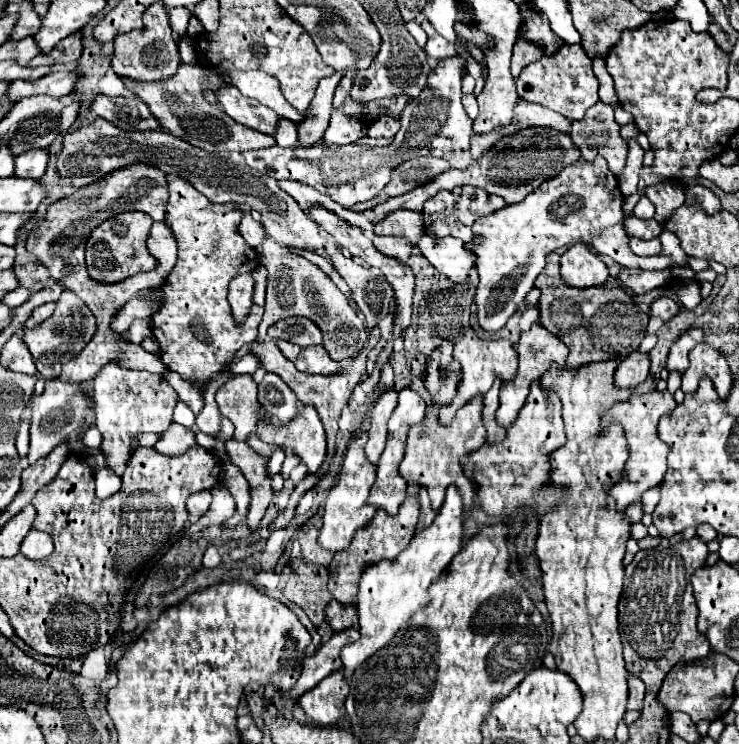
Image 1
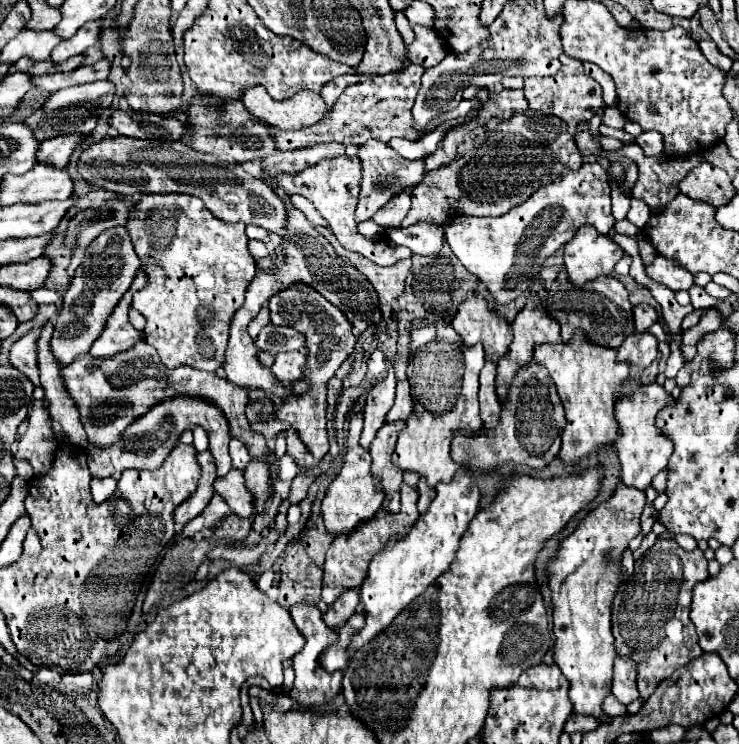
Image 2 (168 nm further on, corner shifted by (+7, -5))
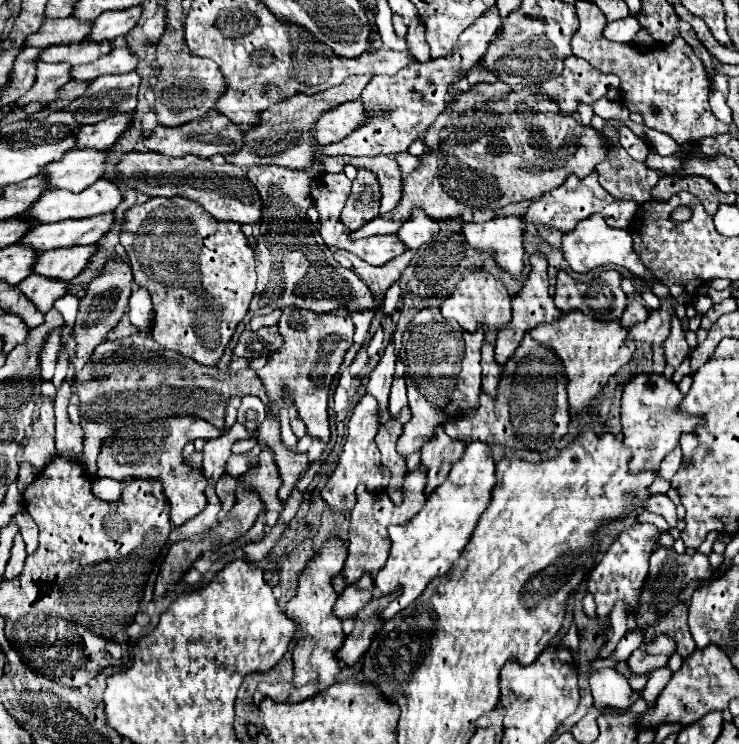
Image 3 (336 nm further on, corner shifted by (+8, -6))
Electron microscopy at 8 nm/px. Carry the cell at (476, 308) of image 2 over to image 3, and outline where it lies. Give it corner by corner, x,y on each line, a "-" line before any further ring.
481,270
465,272
463,278
457,282
455,290
443,302
441,314
447,320
457,320
459,326
471,334
477,330
477,326
487,326
499,332
511,322
511,298
509,298
507,288
499,280
495,280
491,274
481,272

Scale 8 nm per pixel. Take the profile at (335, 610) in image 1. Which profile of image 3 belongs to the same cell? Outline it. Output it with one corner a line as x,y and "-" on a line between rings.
363,576
361,580
357,580
355,584
347,586
337,602
335,602
335,616
339,620
345,620
345,618
355,618
357,612
371,600
371,592
373,592
373,584
371,584
371,576

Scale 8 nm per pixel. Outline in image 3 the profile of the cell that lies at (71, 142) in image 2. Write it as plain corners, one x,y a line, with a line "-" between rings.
133,114
113,116
111,120
103,120
93,126
81,126
77,132
75,148
93,148
93,150
107,150
119,134
129,126
133,120

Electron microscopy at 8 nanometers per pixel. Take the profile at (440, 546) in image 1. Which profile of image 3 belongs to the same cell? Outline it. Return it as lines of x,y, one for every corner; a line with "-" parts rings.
469,444
465,448
465,454
463,458
451,468
447,480
437,486
429,496
427,496
427,502
423,506
423,510
411,518
407,524
403,526
389,526
389,536
391,536
391,552
389,552
389,558
385,562
385,566
375,574
375,588
379,594
383,596
389,596
389,594
395,594
395,598
387,604
387,608
381,612
379,620
381,622
387,622
391,616
395,616
399,610
407,608
407,604
411,604
423,590
425,586
435,578
435,576
445,576
451,566
457,562
457,558
461,556
465,544
469,542
471,538
471,532
479,520
479,516
483,514
483,510
487,508
489,504
489,496
491,496
491,488
495,486
495,462
491,458
491,448
487,448
487,444

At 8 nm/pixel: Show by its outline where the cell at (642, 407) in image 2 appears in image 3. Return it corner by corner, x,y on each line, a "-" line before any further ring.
637,374
623,386
621,432
623,444
633,452
629,460
629,472
633,472
633,476
637,476
643,470
657,472
661,460
677,446
679,436
683,432
691,432
701,422
695,416
679,412
681,400
683,394
679,392
679,388
659,374

